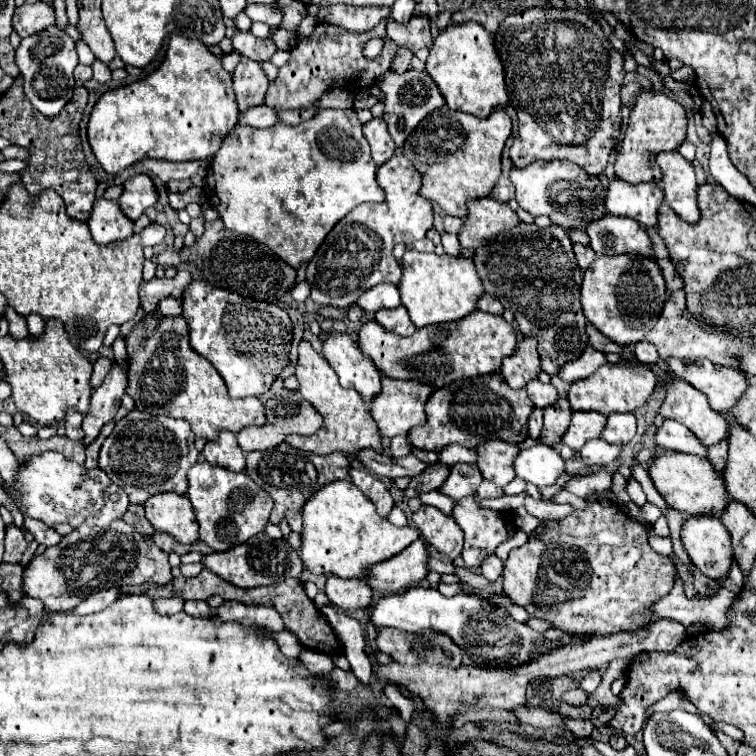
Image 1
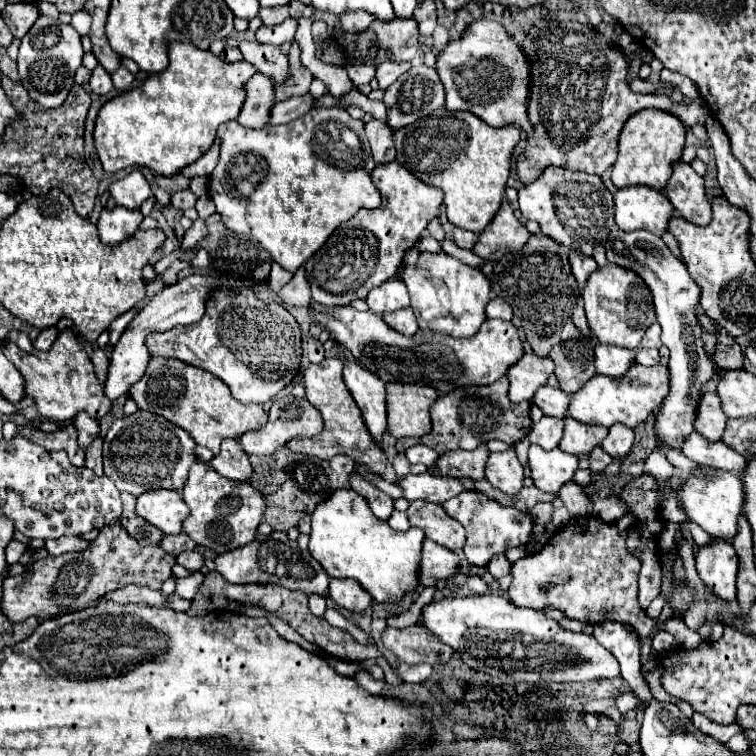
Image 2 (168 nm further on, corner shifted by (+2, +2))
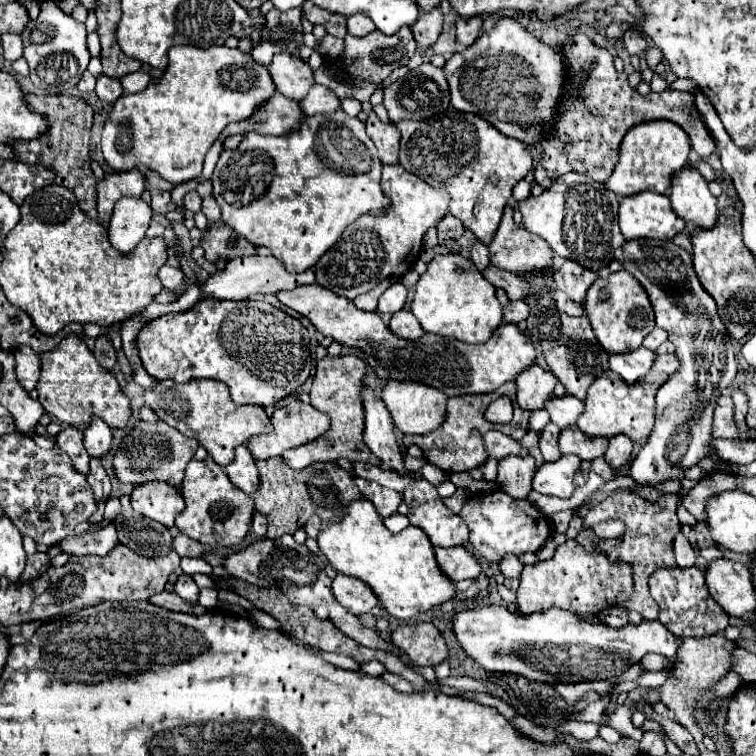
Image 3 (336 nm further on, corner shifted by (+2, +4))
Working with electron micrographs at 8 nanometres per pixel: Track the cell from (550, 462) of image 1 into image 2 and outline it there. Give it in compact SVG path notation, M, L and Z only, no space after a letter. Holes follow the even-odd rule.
M532 444L528 450L528 468L530 468L530 478L534 480L534 486L554 494L560 490L564 482L572 480L578 468L578 458L562 452L560 448L546 452L540 446Z

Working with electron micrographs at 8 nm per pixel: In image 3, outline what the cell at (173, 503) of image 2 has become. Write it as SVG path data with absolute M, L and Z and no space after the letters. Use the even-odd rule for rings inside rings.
M158 480L136 486L130 494L130 502L138 514L162 522L168 528L174 528L174 518L186 508L180 490Z

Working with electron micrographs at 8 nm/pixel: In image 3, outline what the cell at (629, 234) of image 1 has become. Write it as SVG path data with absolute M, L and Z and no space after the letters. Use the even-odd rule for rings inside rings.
M628 240L622 248L618 248L614 252L614 258L618 262L622 262L624 268L648 292L648 296L652 300L654 316L656 316L656 326L660 326L668 332L668 340L676 346L676 356L682 362L680 370L674 372L668 378L668 382L662 384L662 388L658 390L654 430L652 430L650 438L642 444L642 450L638 452L638 456L634 458L630 468L626 468L626 476L630 476L632 480L636 480L640 484L648 484L648 486L656 486L656 484L662 484L662 482L668 482L668 480L682 482L684 472L688 468L698 466L698 462L704 460L704 458L710 458L716 464L720 464L720 460L716 458L716 454L710 446L710 442L712 442L712 414L714 414L718 398L722 396L722 390L734 380L734 376L738 372L734 344L732 344L732 338L726 336L728 332L726 332L726 328L722 324L722 318L716 310L714 298L704 290L704 286L700 284L700 280L694 272L690 252L676 246L674 242Z

